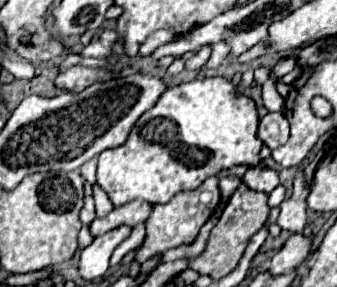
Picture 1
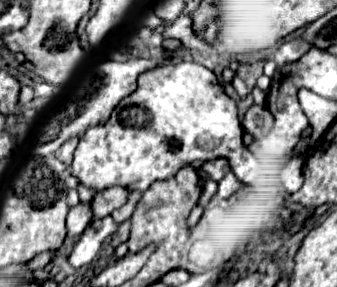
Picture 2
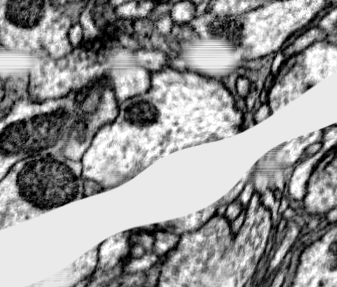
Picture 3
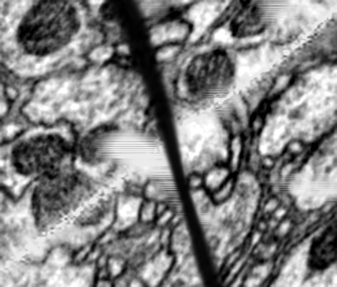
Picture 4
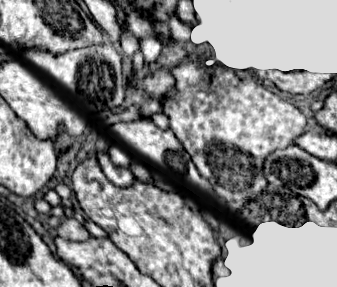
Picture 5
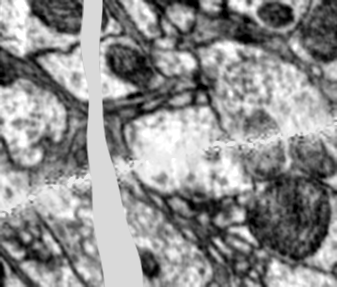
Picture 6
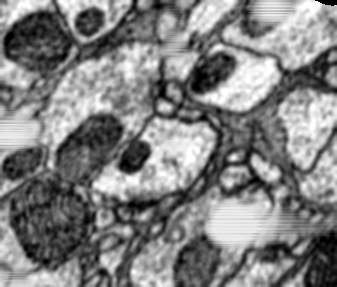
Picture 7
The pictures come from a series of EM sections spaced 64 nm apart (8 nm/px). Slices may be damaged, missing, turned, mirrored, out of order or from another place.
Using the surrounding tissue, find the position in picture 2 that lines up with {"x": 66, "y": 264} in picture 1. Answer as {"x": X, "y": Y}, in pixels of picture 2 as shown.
{"x": 52, "y": 254}

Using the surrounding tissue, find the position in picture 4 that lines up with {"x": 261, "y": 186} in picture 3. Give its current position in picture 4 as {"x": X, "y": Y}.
{"x": 247, "y": 172}

